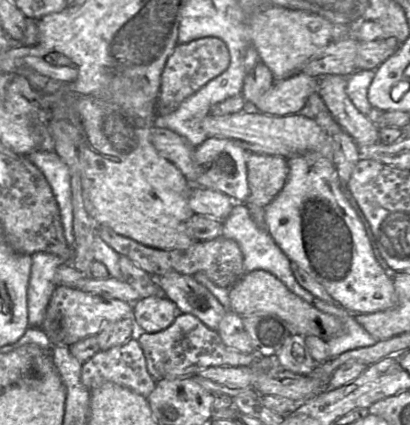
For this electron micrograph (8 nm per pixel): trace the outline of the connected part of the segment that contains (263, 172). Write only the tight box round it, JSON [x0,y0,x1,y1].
[247,153,289,207]

